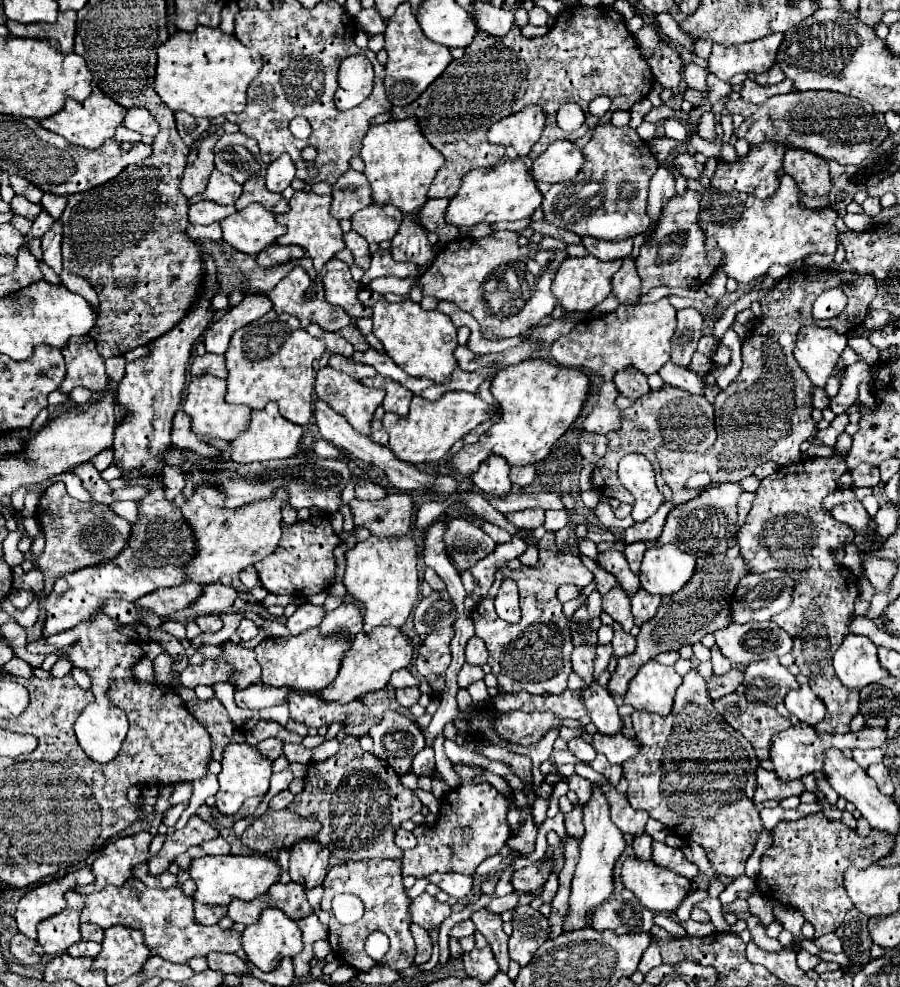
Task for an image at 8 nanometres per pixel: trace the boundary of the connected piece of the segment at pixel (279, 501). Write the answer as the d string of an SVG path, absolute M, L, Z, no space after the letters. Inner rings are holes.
M206 488L206 492L194 492L194 496L182 506L182 516L192 528L196 538L196 556L186 564L186 580L196 584L212 584L222 576L238 574L242 568L260 562L272 554L280 542L282 506L288 502L286 490L278 490L270 500L258 500L238 510L218 508L218 492Z

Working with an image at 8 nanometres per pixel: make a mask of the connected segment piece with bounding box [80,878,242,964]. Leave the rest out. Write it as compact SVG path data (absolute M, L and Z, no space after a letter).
M130 878L122 888L104 888L86 898L86 908L82 910L80 922L96 924L100 928L110 928L114 924L122 924L134 930L142 930L144 940L154 956L162 956L164 960L186 964L196 956L208 956L210 952L236 954L242 948L242 934L236 930L216 926L198 924L194 918L194 900L182 892L180 886L158 890L148 888L140 880Z

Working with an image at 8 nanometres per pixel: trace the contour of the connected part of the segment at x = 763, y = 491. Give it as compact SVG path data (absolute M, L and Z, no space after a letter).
M843 432L835 445L835 449L840 456L830 456L830 458L804 458L796 464L778 468L778 472L774 472L772 476L764 478L760 482L760 488L756 490L756 498L752 504L752 510L748 514L746 524L742 526L742 530L738 532L738 546L740 546L740 554L746 556L746 562L750 564L750 572L752 574L762 574L768 570L784 570L790 568L790 572L794 572L798 576L798 592L794 594L794 604L772 616L772 620L782 626L794 640L794 664L800 668L800 672L804 676L808 676L808 684L812 688L812 692L826 704L826 716L822 722L818 722L814 728L818 732L828 732L828 734L846 734L850 732L850 720L858 714L858 694L850 692L834 674L832 668L832 656L838 650L838 646L842 644L844 636L848 636L848 624L854 618L854 602L858 598L858 584L856 584L856 576L846 570L844 566L834 562L832 556L832 548L844 548L848 540L854 540L854 530L848 528L846 524L838 524L830 512L826 512L822 508L822 498L826 498L830 492L834 492L838 488L838 478L848 472L846 466L845 455L849 451L852 443L852 437Z

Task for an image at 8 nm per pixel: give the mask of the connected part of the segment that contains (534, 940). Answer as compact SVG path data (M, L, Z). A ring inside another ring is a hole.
M520 906L512 918L514 932L508 942L510 960L518 962L522 968L532 960L540 944L546 942L548 920L532 906Z

